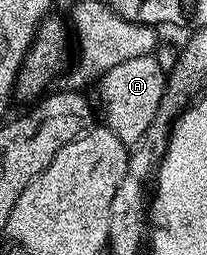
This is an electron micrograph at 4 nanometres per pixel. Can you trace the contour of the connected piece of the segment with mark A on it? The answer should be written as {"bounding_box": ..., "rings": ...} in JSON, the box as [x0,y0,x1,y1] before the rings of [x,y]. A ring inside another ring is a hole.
{"bounding_box":[97,54,167,147],"rings":[[[150,54],[123,61],[106,71],[97,83],[99,86],[97,105],[100,114],[101,111],[103,113],[102,120],[128,147],[138,143],[147,127],[151,125],[164,93],[167,75],[155,58],[156,56]]]}

